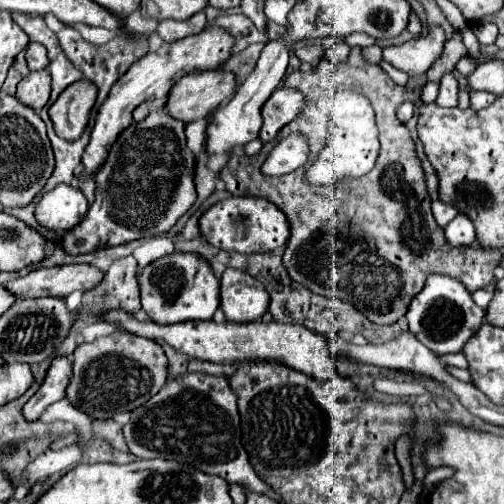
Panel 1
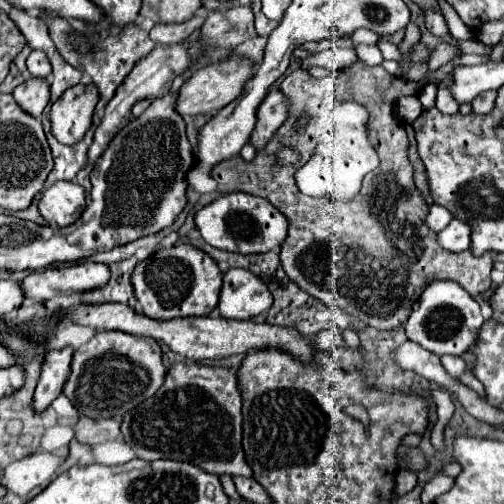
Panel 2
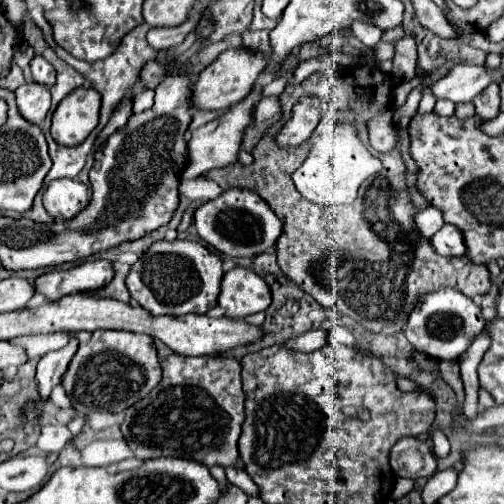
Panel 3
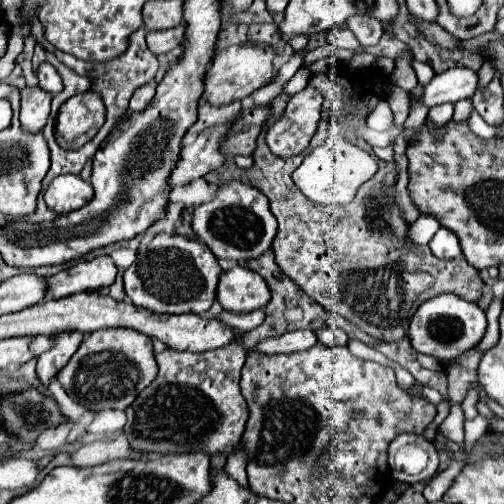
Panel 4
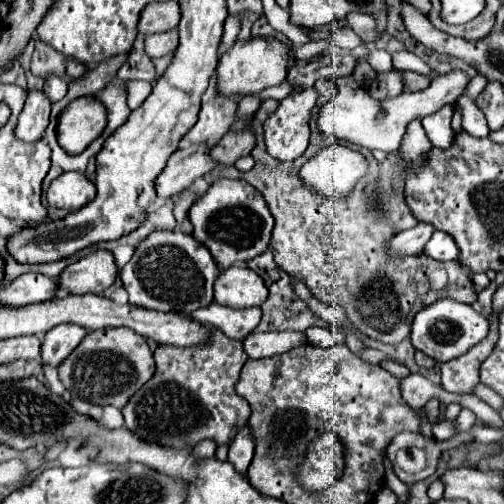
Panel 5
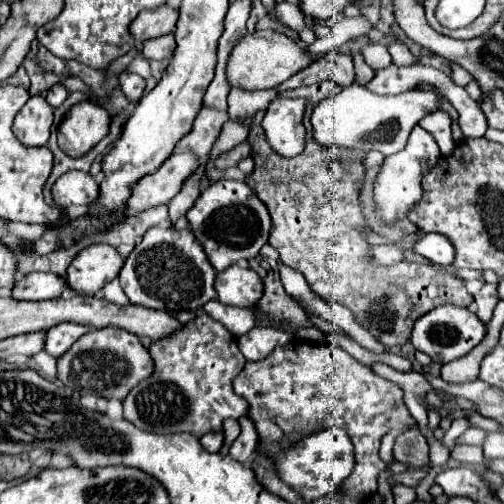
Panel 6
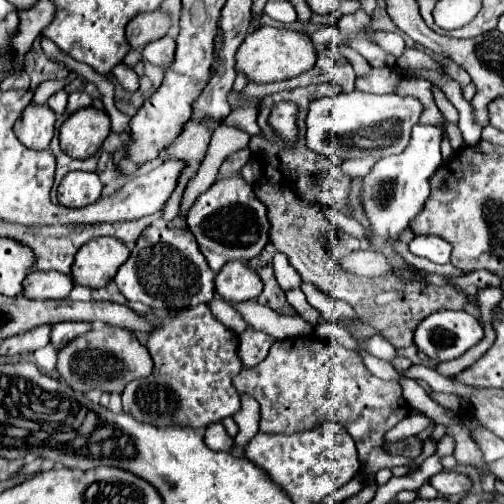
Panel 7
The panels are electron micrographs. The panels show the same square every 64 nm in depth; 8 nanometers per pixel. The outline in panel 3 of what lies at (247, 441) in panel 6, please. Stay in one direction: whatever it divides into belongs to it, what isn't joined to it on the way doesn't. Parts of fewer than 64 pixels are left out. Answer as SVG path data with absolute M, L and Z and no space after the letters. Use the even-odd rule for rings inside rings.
M226 468L226 476L228 482L234 484L236 488L240 488L242 492L246 492L248 496L260 496L260 490L256 488L256 484L250 480L250 476L244 470L236 470L236 468Z

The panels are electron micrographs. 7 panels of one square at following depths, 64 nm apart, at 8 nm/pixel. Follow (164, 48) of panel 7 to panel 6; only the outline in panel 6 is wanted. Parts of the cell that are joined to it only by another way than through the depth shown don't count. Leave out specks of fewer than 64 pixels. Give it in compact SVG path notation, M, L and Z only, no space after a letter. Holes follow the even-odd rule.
M164 34L160 38L152 38L144 42L144 56L148 60L164 60L164 58L172 58L172 52L176 48L176 40L174 34Z

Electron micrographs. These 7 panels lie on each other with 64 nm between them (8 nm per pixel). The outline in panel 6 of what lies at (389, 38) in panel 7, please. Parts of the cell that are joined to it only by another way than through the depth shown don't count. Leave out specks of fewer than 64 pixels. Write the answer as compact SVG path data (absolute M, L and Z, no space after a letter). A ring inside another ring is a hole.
M392 42L388 46L390 50L390 56L392 56L392 62L396 62L398 66L412 66L412 64L418 64L418 58L402 44L402 42Z

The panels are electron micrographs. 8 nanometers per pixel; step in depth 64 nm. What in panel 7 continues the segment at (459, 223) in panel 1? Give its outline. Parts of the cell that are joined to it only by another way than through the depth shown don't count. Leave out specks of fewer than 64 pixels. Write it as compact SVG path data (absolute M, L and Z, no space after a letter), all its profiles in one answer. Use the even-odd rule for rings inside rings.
M428 234L428 236L416 236L410 242L410 252L416 256L422 256L422 258L428 258L436 264L448 264L452 246L444 238Z

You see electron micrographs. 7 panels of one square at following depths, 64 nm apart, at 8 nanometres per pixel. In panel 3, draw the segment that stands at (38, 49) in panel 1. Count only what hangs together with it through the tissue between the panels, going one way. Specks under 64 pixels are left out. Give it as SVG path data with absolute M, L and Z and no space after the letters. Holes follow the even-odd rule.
M36 54L30 60L30 70L32 70L32 78L44 86L52 86L56 80L56 72L52 68L52 64L48 60L44 60L44 56Z

